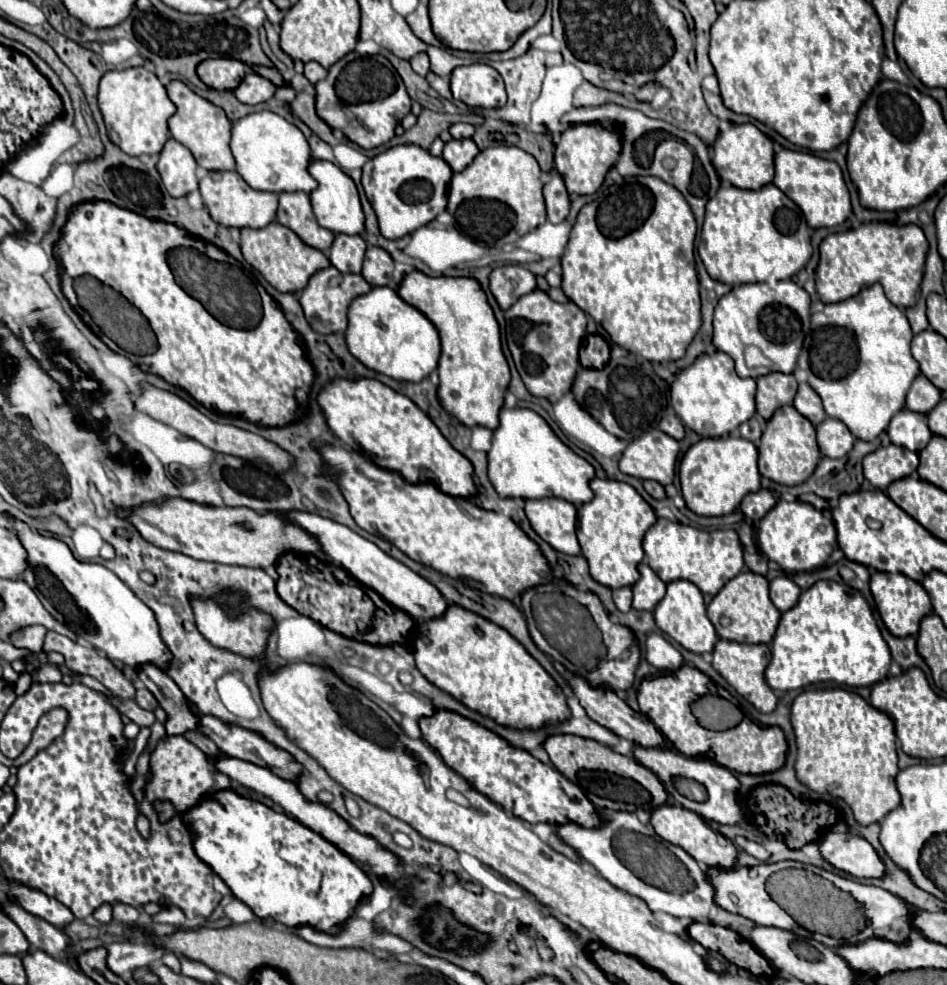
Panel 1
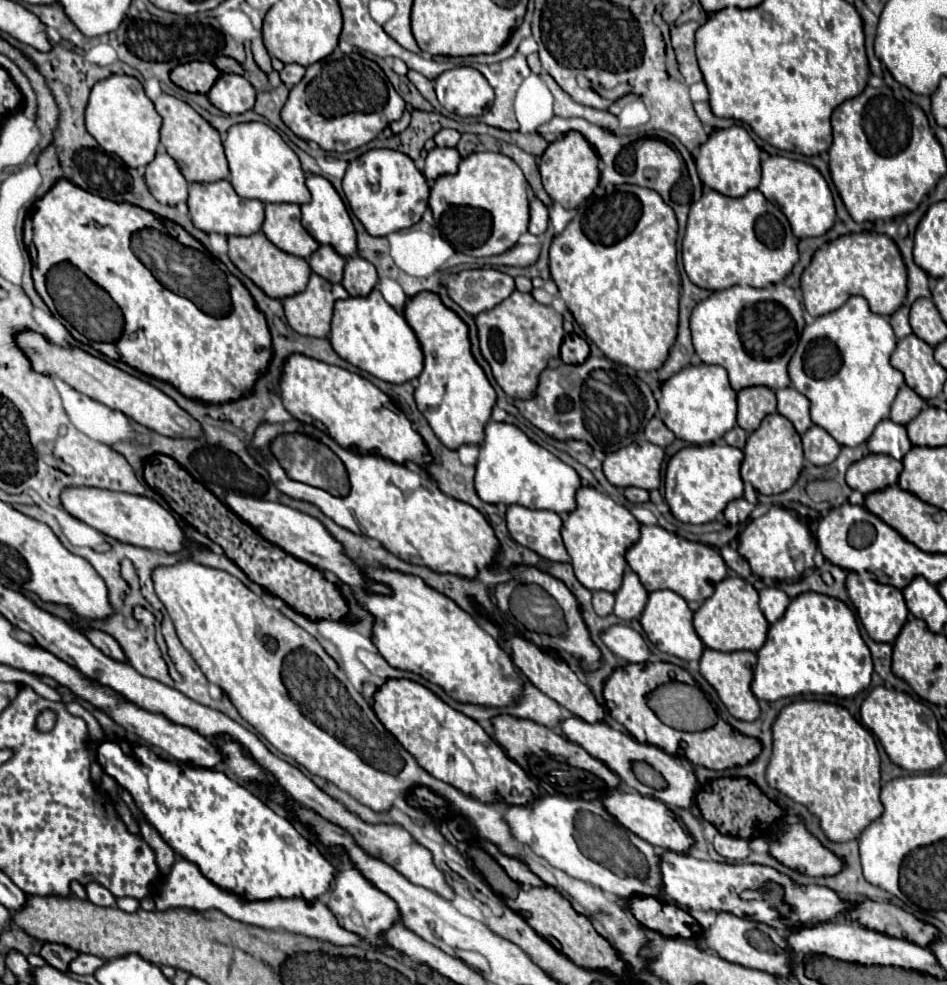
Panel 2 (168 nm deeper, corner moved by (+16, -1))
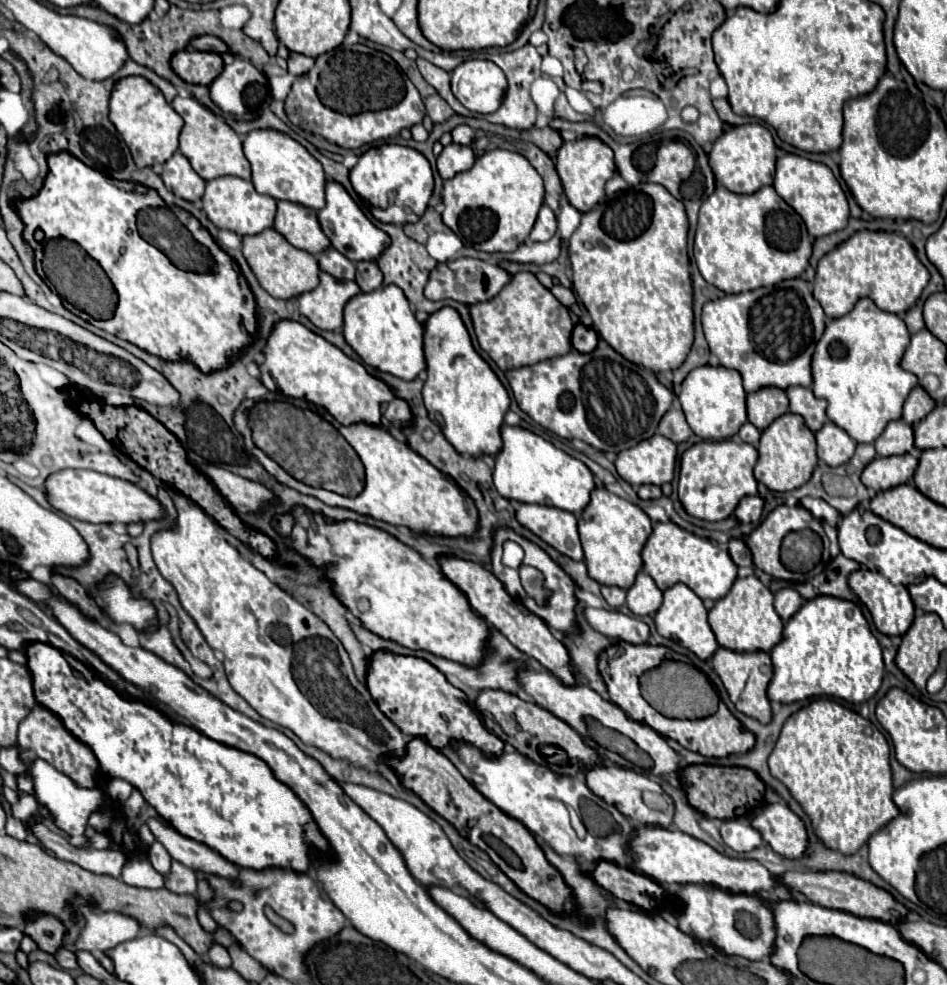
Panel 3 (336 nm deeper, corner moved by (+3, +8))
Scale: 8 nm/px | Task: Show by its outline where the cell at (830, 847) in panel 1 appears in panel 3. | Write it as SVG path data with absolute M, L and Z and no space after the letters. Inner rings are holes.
M763 804L757 810L753 810L751 816L753 828L757 828L763 836L763 840L781 856L801 860L807 856L807 846L809 846L809 836L805 822L787 806L787 804Z

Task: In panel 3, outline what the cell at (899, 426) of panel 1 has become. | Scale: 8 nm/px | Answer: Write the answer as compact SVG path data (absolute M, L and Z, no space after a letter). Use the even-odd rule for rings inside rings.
M893 420L887 424L883 434L875 440L875 450L879 456L907 454L913 452L913 428L905 420Z

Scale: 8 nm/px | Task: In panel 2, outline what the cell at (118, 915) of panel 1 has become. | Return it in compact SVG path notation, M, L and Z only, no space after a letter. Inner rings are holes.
M98 881L86 883L84 889L86 889L86 895L92 903L96 903L100 907L114 907L116 905L116 897L104 885L100 885Z

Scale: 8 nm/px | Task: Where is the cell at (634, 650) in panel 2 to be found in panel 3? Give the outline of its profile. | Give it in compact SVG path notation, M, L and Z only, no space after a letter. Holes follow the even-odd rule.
M587 608L585 616L597 632L613 640L623 640L629 644L649 642L649 636L651 636L649 626L637 616L627 616L627 614L621 614L619 610L605 610L605 608Z

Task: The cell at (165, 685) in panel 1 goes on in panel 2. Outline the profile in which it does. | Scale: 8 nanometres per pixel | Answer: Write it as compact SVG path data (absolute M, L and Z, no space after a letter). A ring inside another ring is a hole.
M90 629L90 631L86 631L86 637L88 637L88 639L92 641L92 645L98 647L104 655L108 655L108 657L112 657L112 659L116 659L116 661L126 661L120 645L118 645L108 633L104 633L104 631L100 631L100 629Z

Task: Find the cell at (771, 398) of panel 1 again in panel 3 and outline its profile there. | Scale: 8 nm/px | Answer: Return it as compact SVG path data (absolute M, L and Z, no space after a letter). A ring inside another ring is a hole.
M761 388L747 394L747 416L749 422L759 430L765 430L775 418L783 416L789 410L789 398L781 388Z

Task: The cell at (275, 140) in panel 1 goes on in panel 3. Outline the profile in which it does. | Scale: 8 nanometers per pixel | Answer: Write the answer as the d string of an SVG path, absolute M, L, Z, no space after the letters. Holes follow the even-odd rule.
M257 128L245 134L243 152L251 164L251 182L259 194L273 196L275 200L289 200L313 210L325 206L325 172L321 164L297 140L275 128Z

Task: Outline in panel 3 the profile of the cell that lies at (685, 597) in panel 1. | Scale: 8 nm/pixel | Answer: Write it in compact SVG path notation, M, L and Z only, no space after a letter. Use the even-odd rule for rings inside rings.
M675 584L663 592L663 604L655 614L655 624L661 636L679 642L681 646L697 654L701 660L707 660L719 648L717 638L707 624L707 610L703 606L703 600L685 584Z

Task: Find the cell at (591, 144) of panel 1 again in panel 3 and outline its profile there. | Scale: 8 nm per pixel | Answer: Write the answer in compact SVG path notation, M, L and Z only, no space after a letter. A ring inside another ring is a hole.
M577 138L573 142L565 142L557 150L555 168L557 168L557 174L559 174L561 182L563 182L563 190L565 190L567 200L579 212L589 212L603 198L605 182L615 172L613 150L605 142L601 142L599 138Z

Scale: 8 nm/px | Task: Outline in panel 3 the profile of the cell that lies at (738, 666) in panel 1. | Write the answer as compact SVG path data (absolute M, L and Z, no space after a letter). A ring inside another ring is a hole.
M719 648L713 656L713 668L719 674L723 686L729 692L731 702L735 708L763 724L771 720L771 704L767 698L767 686L773 676L771 656L767 652L735 652L729 648Z

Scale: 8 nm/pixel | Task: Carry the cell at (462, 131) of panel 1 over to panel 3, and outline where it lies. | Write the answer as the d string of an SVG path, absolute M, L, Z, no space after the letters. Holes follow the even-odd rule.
M461 124L461 126L453 128L453 132L451 132L451 136L453 136L453 142L457 142L457 144L463 144L463 146L469 146L469 144L471 144L471 140L473 140L473 134L475 134L475 130L473 130L473 128L469 128L469 126L465 126L465 124Z

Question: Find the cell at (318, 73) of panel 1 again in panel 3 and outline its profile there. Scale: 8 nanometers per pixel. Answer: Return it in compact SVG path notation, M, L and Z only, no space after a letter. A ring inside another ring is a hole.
M291 54L287 62L289 62L289 74L301 76L311 70L311 66L315 64L315 58L309 58L305 54Z

